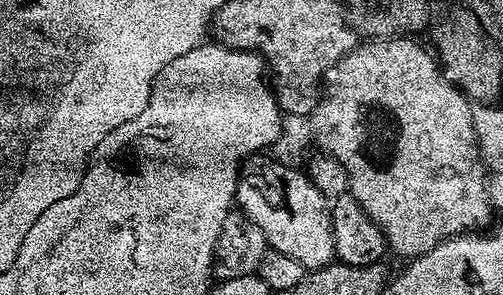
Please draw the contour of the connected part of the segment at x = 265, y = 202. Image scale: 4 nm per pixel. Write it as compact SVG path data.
M275 159L250 165L236 181L235 204L239 212L260 228L275 252L298 259L305 271L323 269L333 264L334 235L329 198L322 196L307 172L299 168L283 165Z

